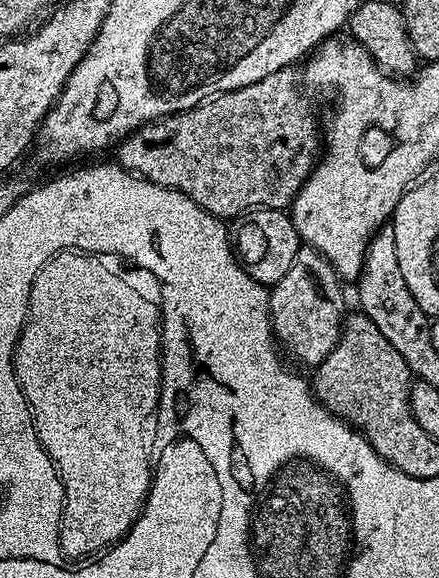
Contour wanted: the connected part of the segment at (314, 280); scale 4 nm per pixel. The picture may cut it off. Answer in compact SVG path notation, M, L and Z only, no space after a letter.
M302 246L295 254L295 262L291 262L291 270L287 270L287 274L283 274L283 278L272 285L269 294L269 320L273 323L273 334L278 345L290 361L293 359L297 364L306 364L309 370L313 370L325 361L331 350L335 350L335 346L341 341L341 330L347 315L345 292L341 287L343 281L329 259L312 246Z

